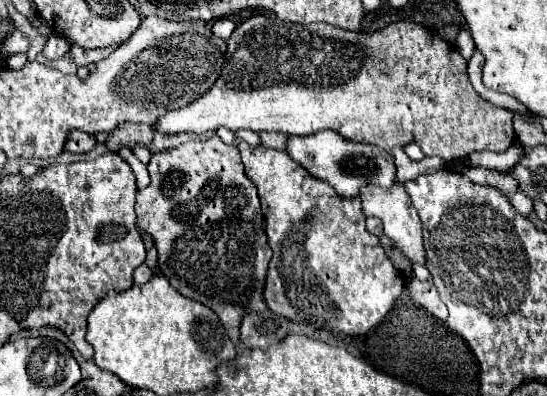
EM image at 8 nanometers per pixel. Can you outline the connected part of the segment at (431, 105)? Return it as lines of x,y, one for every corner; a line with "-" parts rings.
252,16
234,28
228,40
224,70
210,92
186,108
164,114
158,120
156,130
164,134
206,134
224,126
234,132
244,128
252,132
284,132
290,136
336,130
348,140
374,144
386,152
392,152
396,146
416,142
426,156
460,162
466,160
470,152
508,150
516,140
512,124
514,120
510,110
496,108
474,92
466,76
466,60
460,52
440,38
438,32
432,32
422,24
398,20
378,32
366,34
324,22
298,26
292,22
278,24
274,18

